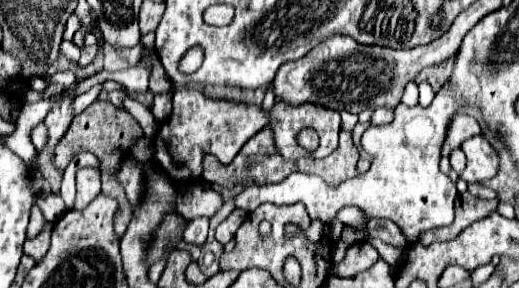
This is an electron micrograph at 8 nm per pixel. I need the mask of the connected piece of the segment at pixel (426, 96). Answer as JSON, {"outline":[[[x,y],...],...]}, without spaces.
{"outline":[[[422,82],[421,84],[419,84],[418,89],[419,104],[421,106],[428,107],[435,96],[430,84],[427,82]]]}

